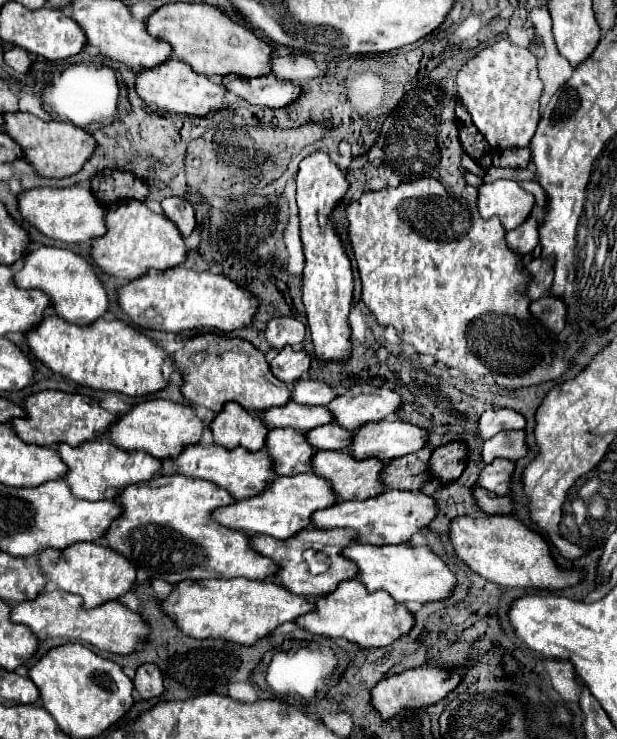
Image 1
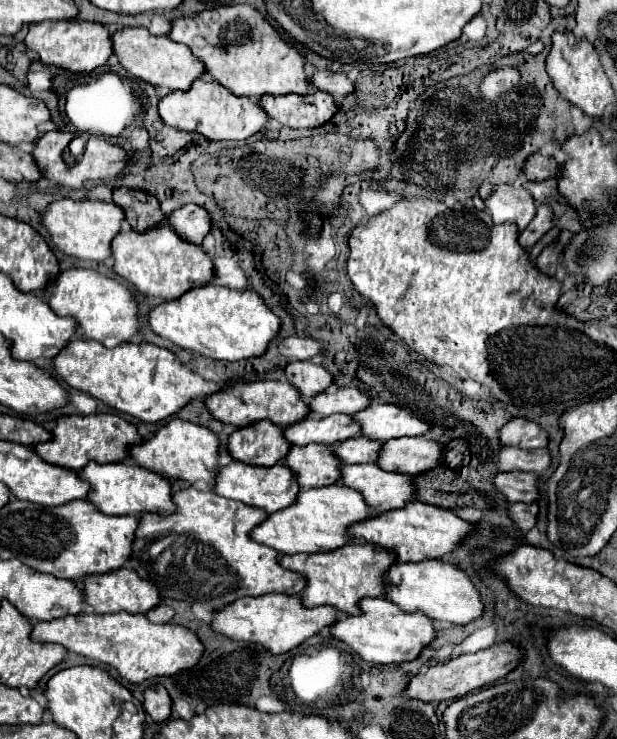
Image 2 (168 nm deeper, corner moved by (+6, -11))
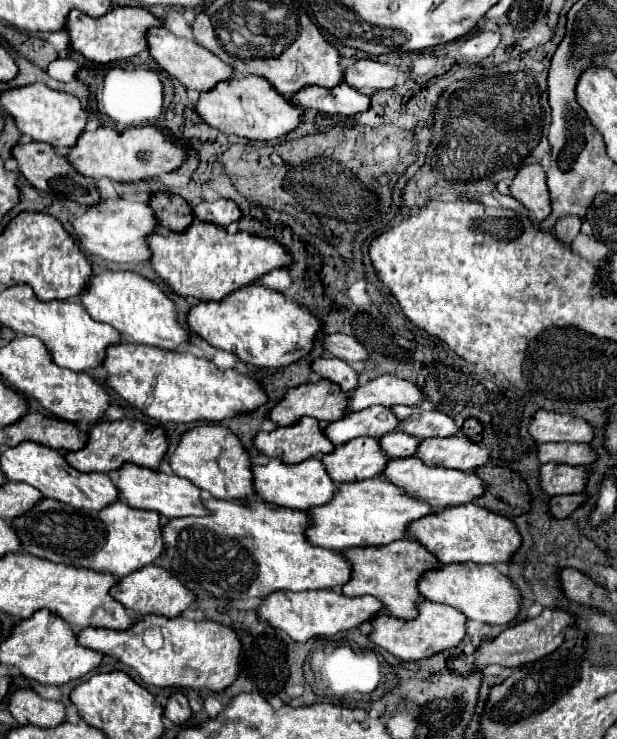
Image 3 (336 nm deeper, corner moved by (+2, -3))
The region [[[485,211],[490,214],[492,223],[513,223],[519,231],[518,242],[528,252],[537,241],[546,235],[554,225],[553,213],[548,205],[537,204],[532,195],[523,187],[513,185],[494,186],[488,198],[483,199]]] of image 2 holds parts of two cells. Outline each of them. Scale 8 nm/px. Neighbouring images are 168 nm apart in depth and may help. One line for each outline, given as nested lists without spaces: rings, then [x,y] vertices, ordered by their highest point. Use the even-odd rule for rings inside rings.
[[[494,186],[492,193],[483,201],[492,223],[513,223],[519,232],[526,229],[537,211],[534,198],[521,186]]]
[[[537,204],[537,211],[530,224],[519,232],[518,242],[528,252],[554,225],[553,213],[548,205]]]

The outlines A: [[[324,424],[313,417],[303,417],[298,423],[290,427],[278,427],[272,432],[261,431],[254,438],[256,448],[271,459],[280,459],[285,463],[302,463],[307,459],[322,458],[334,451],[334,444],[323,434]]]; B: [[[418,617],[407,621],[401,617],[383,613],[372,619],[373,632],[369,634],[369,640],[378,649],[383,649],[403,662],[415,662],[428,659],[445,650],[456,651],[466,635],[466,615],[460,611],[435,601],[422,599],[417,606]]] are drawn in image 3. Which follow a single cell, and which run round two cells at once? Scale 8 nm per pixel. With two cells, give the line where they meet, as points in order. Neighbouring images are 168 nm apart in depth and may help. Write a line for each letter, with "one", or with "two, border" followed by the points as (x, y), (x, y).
A: one
B: one

